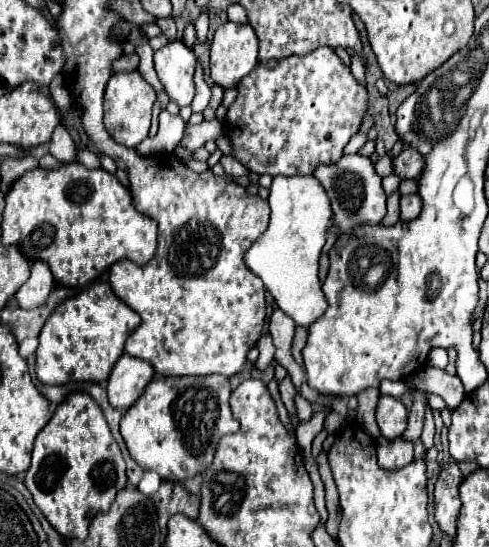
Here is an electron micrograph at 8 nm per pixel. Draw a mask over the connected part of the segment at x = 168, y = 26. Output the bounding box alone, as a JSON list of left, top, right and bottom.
[157,18,176,41]

